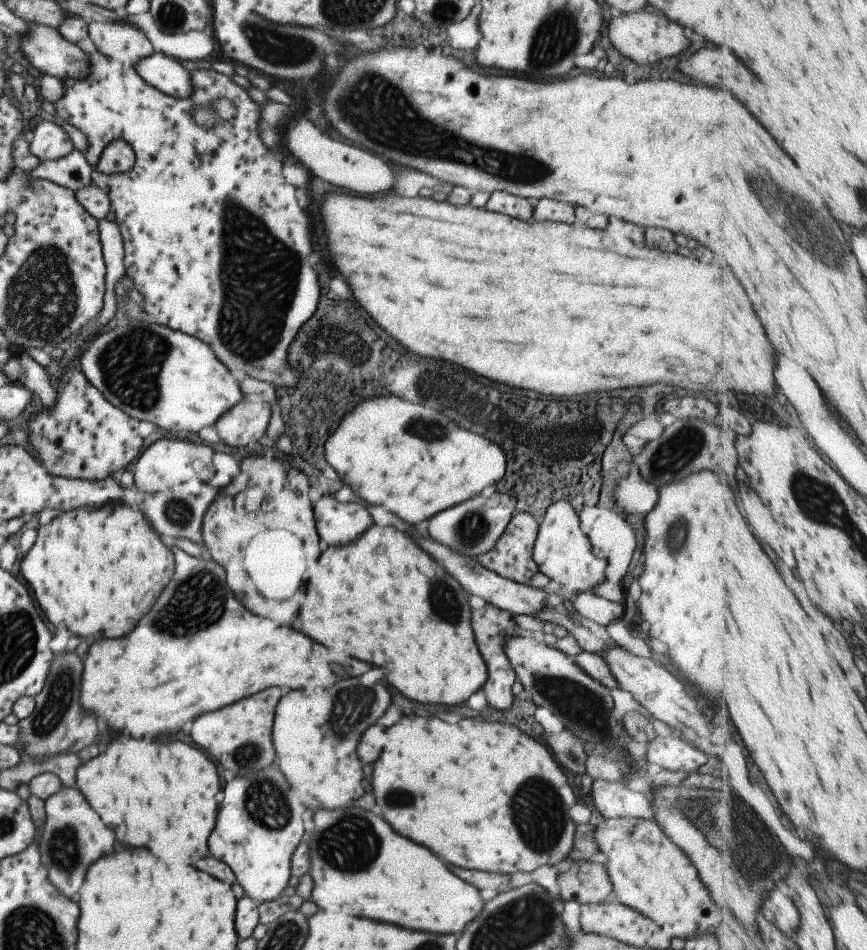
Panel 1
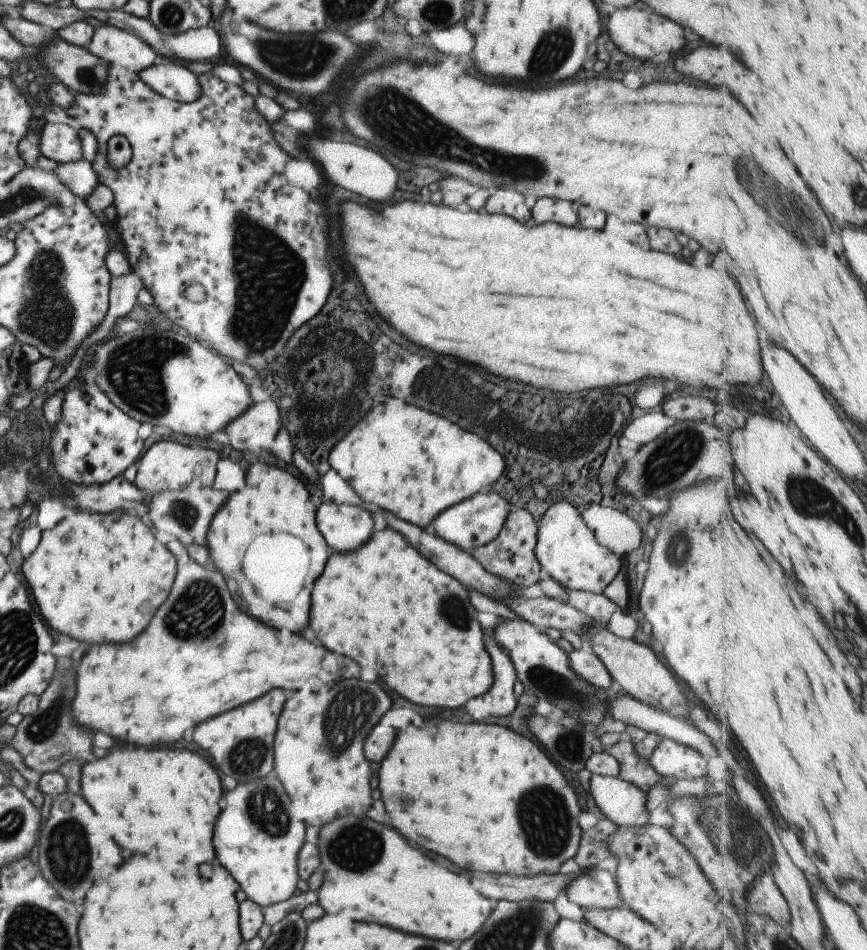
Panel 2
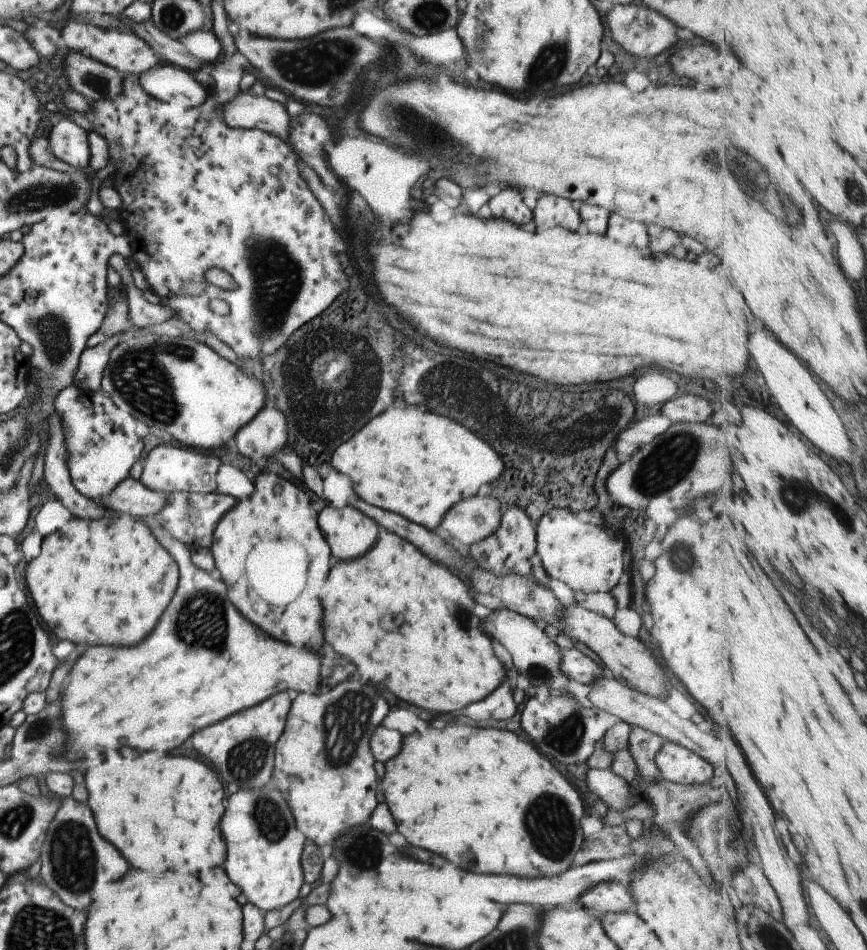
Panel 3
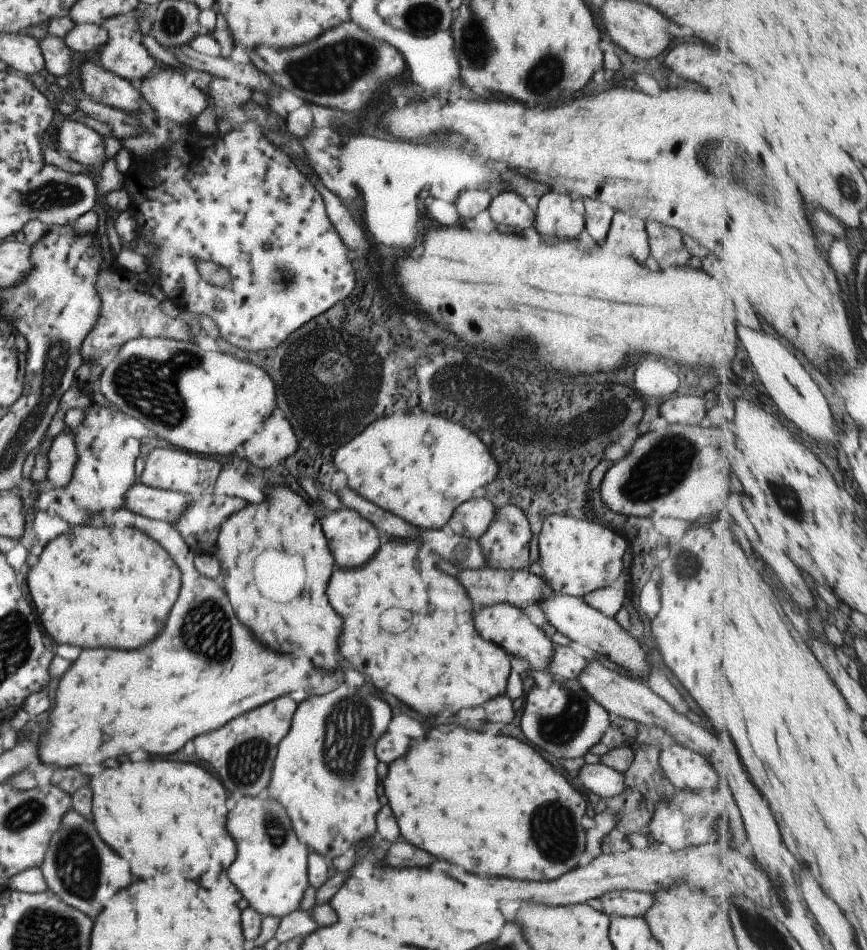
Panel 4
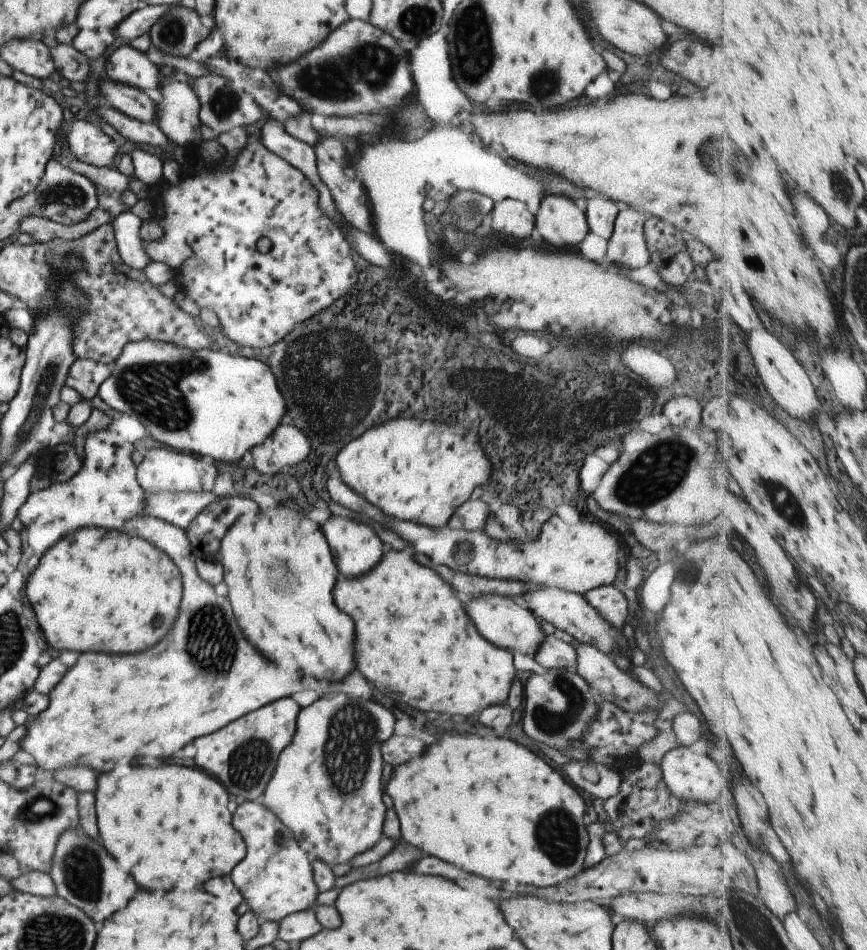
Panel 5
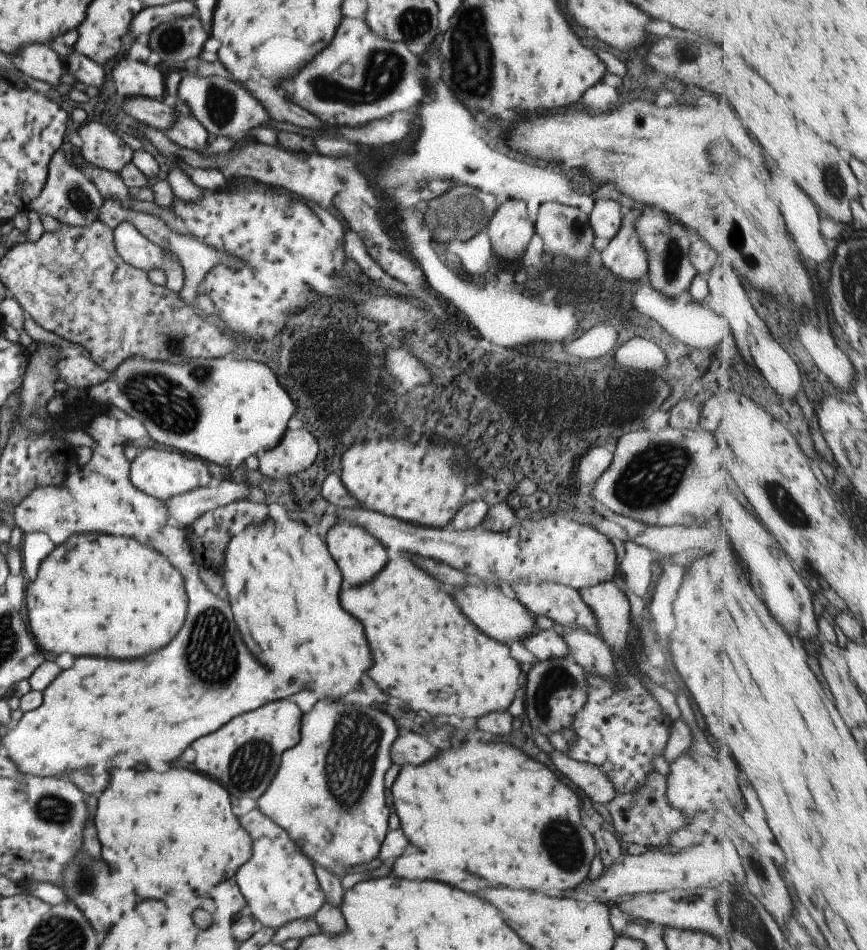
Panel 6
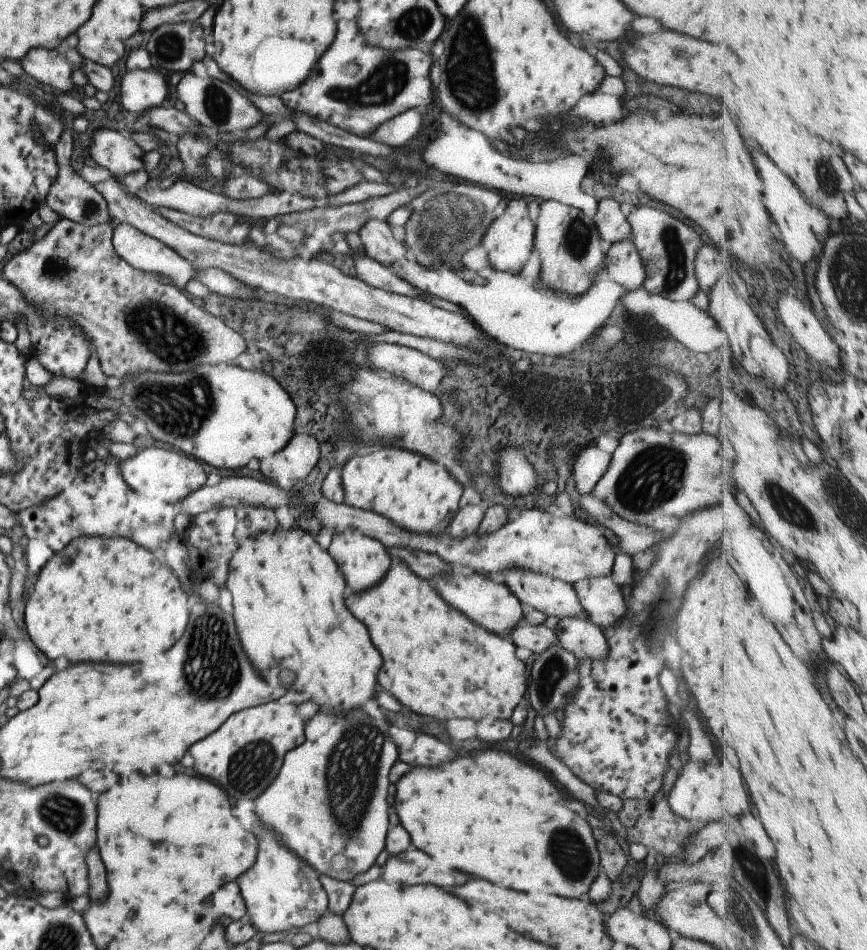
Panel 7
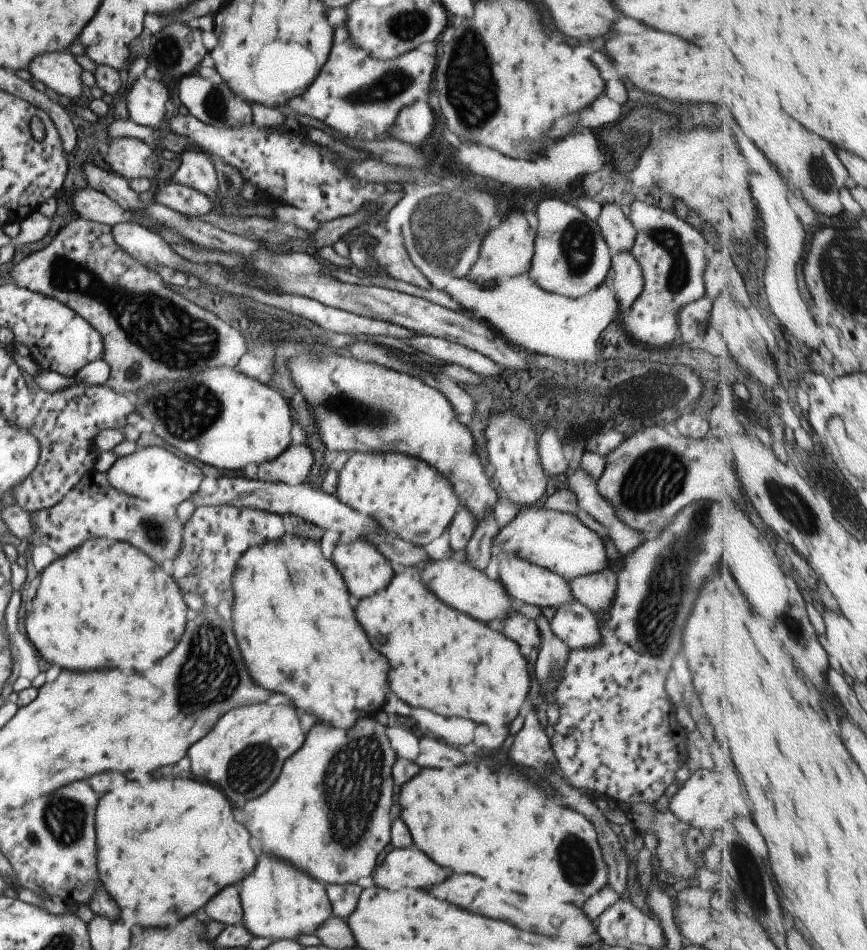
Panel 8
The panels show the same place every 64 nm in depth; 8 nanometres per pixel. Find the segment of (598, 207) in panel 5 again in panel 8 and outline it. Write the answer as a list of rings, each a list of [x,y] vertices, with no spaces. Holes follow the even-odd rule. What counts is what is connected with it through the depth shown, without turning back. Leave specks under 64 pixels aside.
[[[610,202],[601,208],[597,224],[606,244],[613,253],[628,252],[633,248],[636,230],[616,202]]]

